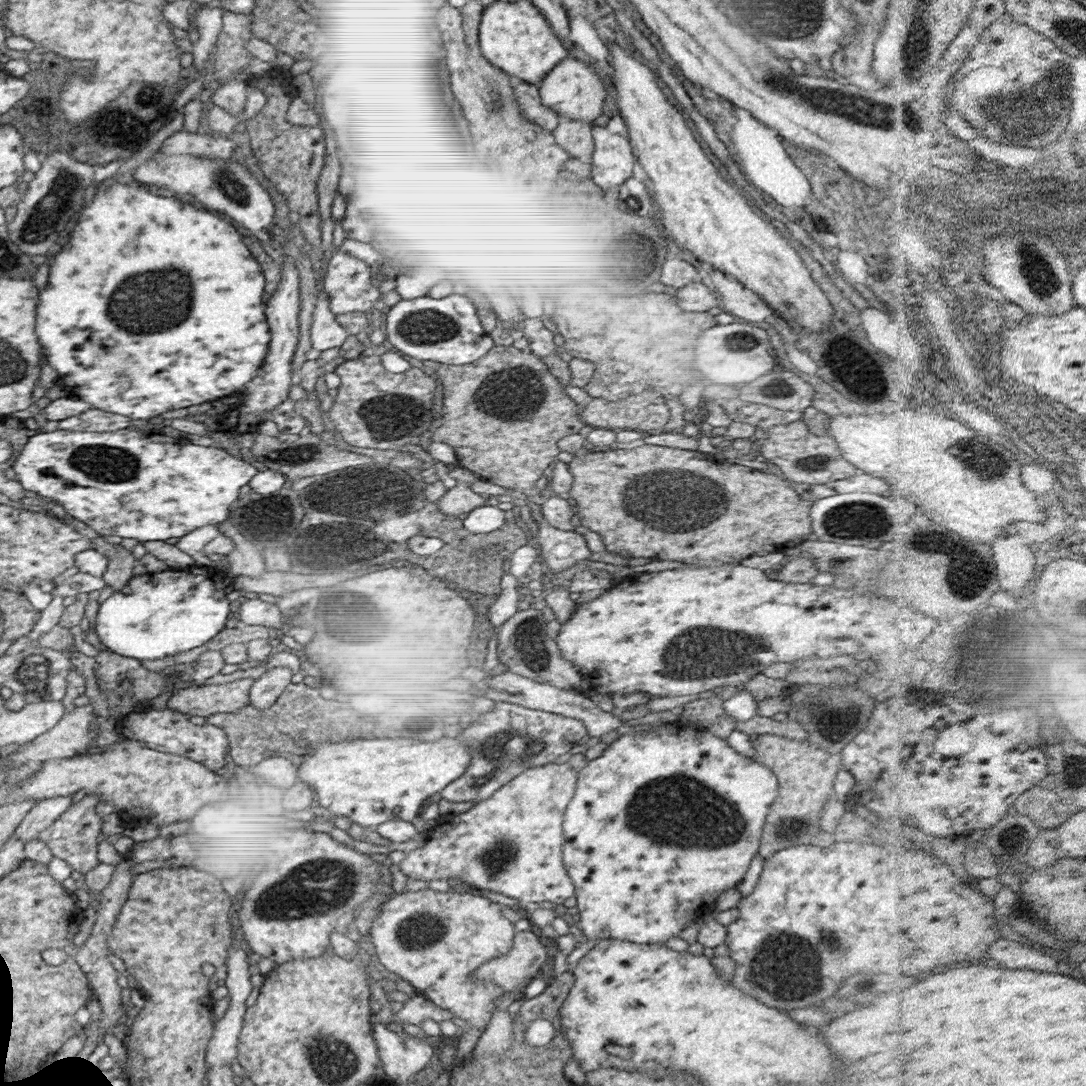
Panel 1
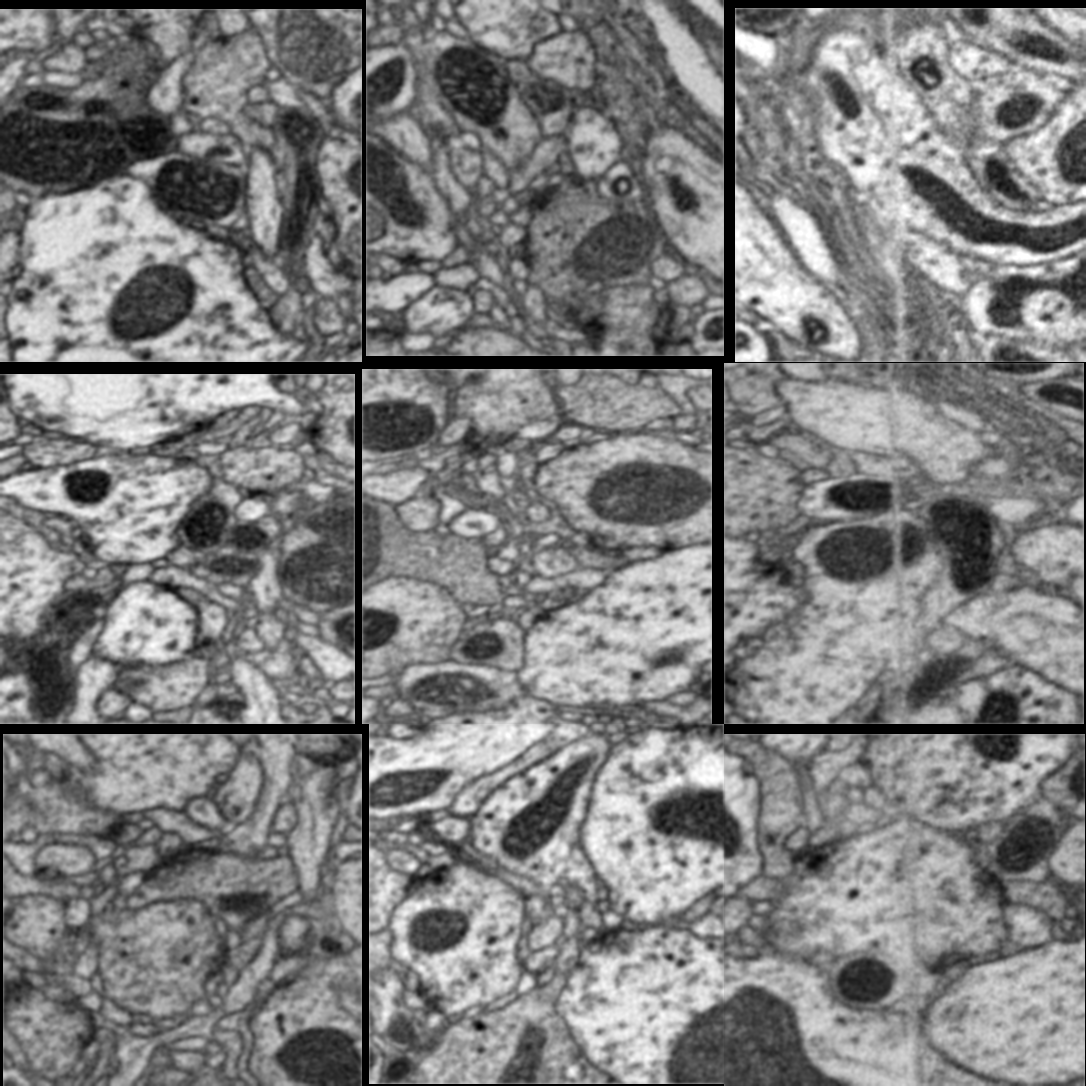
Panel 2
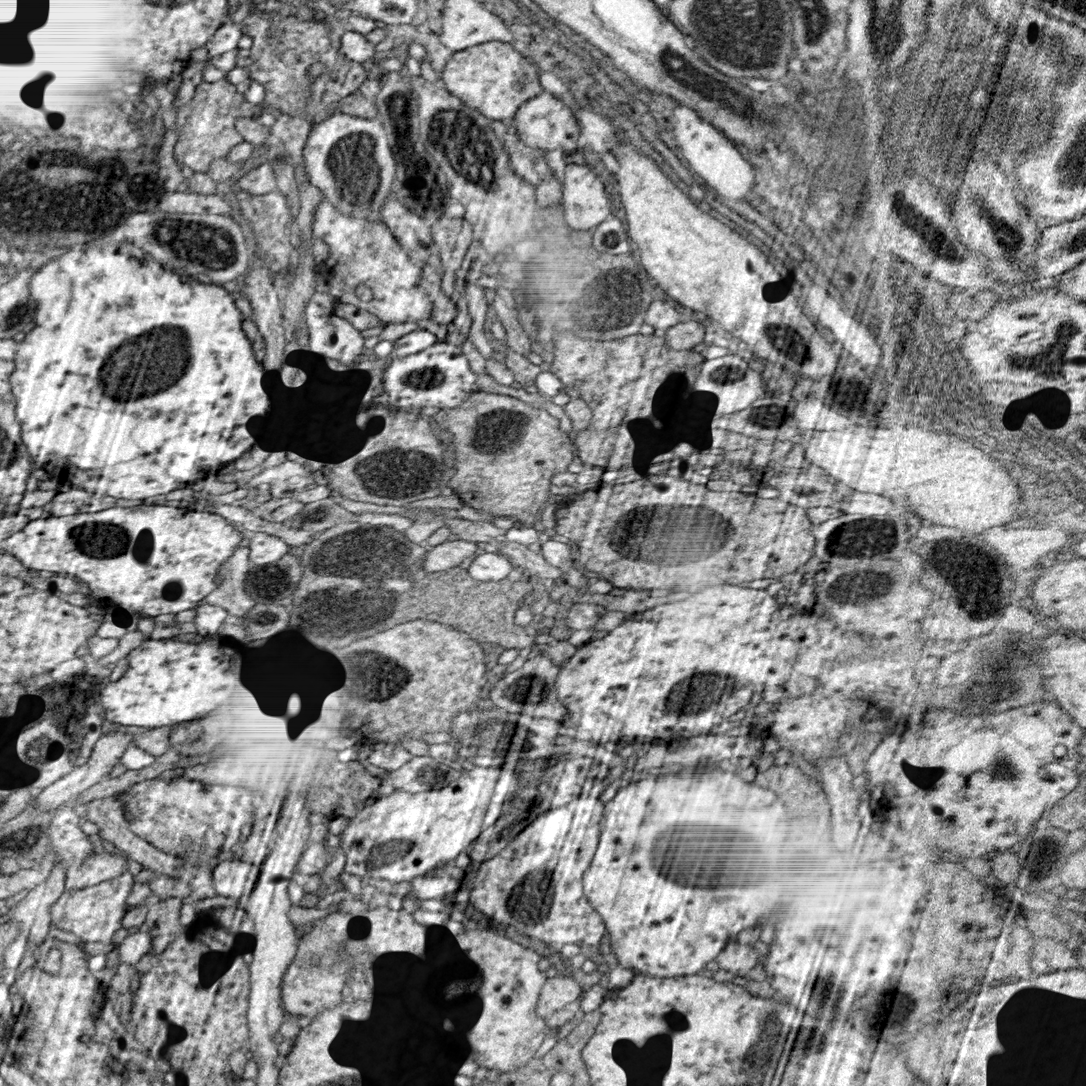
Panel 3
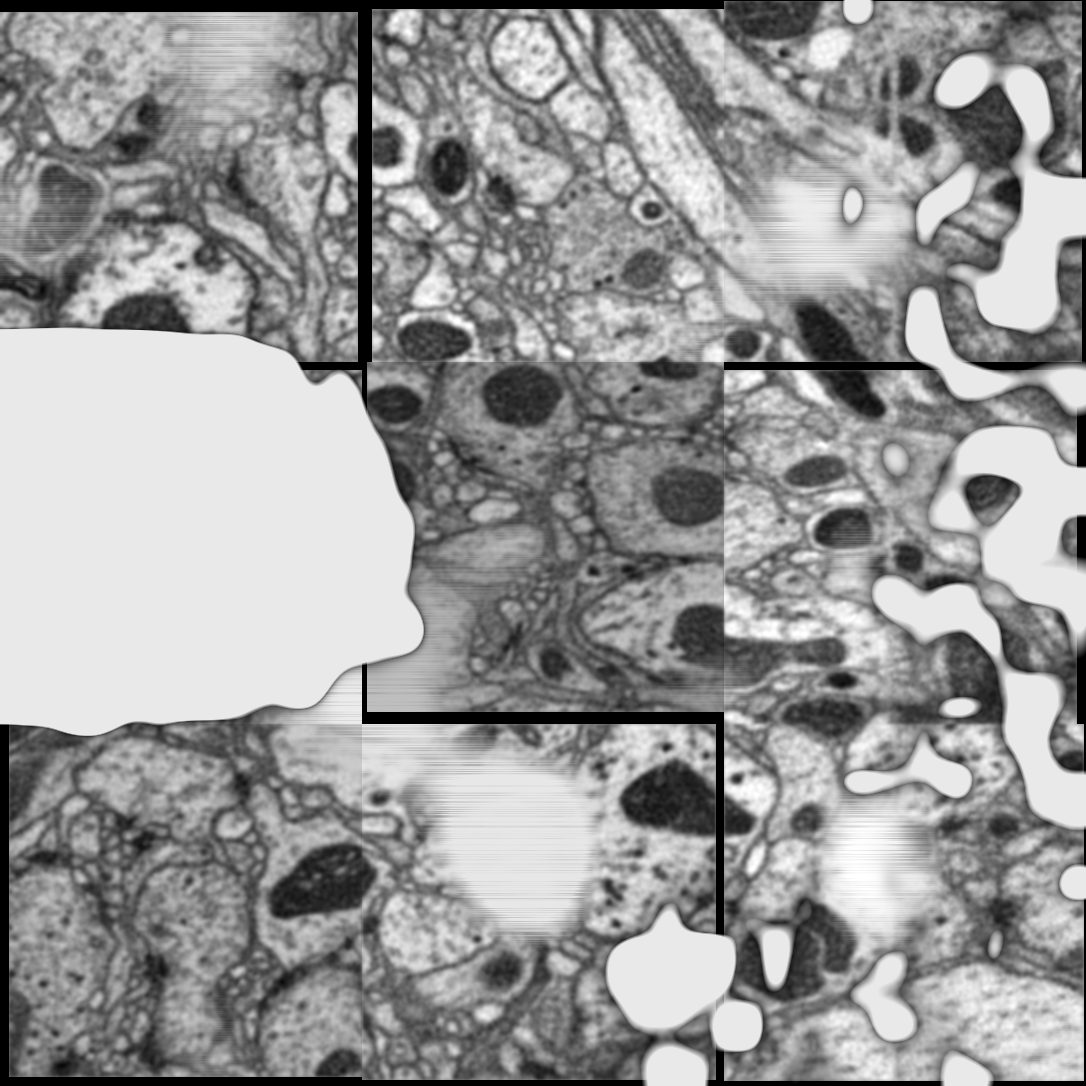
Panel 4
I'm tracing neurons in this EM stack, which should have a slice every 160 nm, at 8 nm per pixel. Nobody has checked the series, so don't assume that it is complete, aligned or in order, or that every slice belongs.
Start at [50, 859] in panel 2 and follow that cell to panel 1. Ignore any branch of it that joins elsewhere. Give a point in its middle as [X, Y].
[73, 837]

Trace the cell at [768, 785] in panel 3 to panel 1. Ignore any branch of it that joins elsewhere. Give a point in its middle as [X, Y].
[805, 773]

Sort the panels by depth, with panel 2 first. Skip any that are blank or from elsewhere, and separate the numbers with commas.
2, 3, 1, 4

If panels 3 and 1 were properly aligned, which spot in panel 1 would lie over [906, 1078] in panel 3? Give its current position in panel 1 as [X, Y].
[864, 1055]

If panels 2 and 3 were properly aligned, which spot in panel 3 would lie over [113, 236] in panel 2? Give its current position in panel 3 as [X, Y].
[109, 290]

